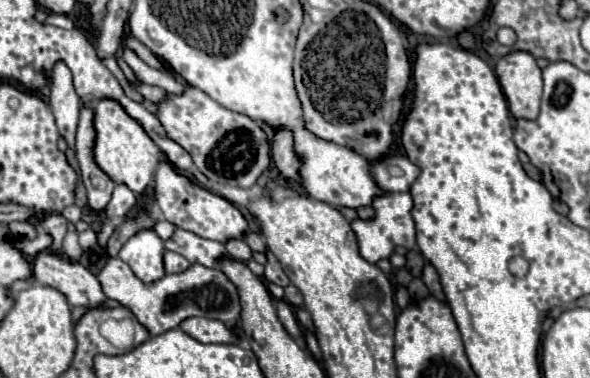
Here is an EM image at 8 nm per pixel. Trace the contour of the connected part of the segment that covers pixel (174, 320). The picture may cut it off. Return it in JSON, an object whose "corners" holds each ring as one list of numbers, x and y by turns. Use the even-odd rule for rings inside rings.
{"corners":[[112,257,100,269,98,281,106,297,116,299,124,307,128,307,152,335,160,335,166,329,174,329,188,317,216,319,232,329,236,327,240,319,238,289,220,269,210,269,204,265,190,265,182,273,166,275,160,281,146,285,132,273,132,269,122,259]]}

